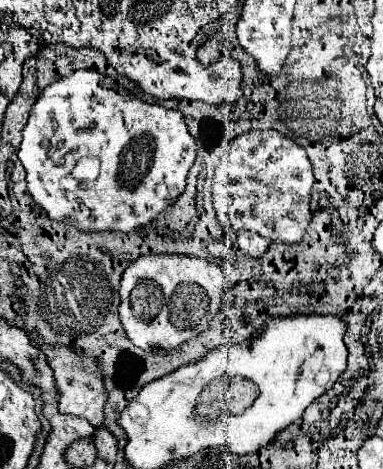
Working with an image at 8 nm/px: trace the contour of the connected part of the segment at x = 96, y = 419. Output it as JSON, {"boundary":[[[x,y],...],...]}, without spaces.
{"boundary":[[[41,347],[41,351],[47,355],[47,361],[55,373],[55,383],[57,383],[57,389],[61,395],[59,411],[77,415],[77,417],[85,417],[93,427],[99,427],[103,421],[103,405],[105,405],[107,393],[103,389],[103,381],[97,371],[95,361],[79,357],[69,347]]]}

